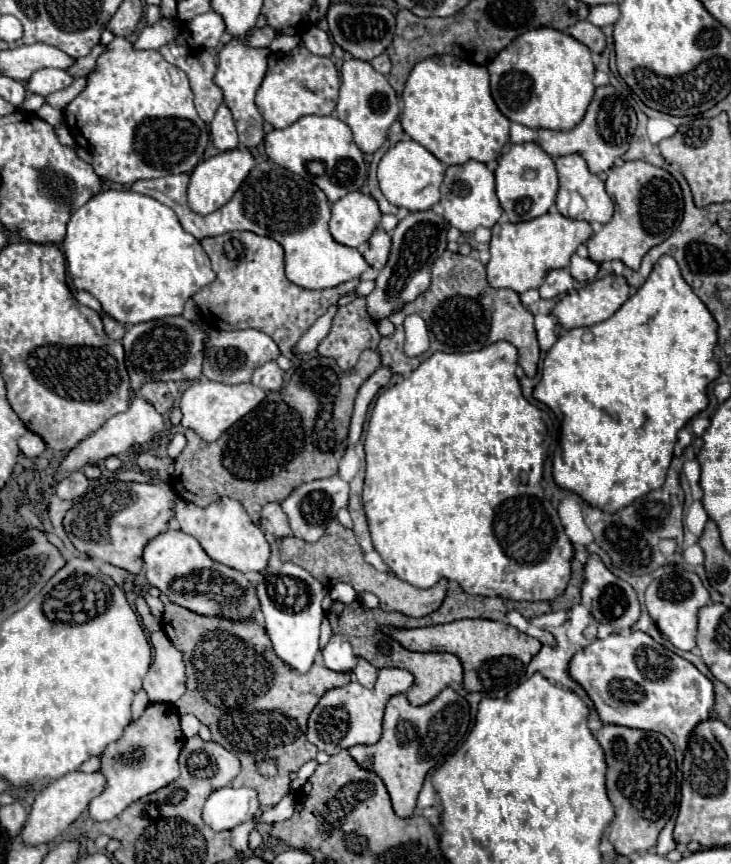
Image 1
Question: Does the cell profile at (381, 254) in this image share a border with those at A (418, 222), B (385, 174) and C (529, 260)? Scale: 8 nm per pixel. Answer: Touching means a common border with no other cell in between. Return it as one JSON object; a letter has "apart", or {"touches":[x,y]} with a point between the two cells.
{"A":{"touches":[388,254]},"B":"apart","C":"apart"}

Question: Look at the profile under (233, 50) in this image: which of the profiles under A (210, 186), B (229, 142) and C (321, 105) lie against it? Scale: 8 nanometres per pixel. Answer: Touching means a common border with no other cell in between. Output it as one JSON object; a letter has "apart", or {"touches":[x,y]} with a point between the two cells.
{"A":{"touches":[245,149]},"B":{"touches":[233,122]},"C":{"touches":[259,87]}}

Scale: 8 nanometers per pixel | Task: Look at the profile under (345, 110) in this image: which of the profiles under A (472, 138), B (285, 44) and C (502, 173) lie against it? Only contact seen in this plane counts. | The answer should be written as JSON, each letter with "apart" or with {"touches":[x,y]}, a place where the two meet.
{"A":{"touches":[401,107]},"B":"apart","C":"apart"}

